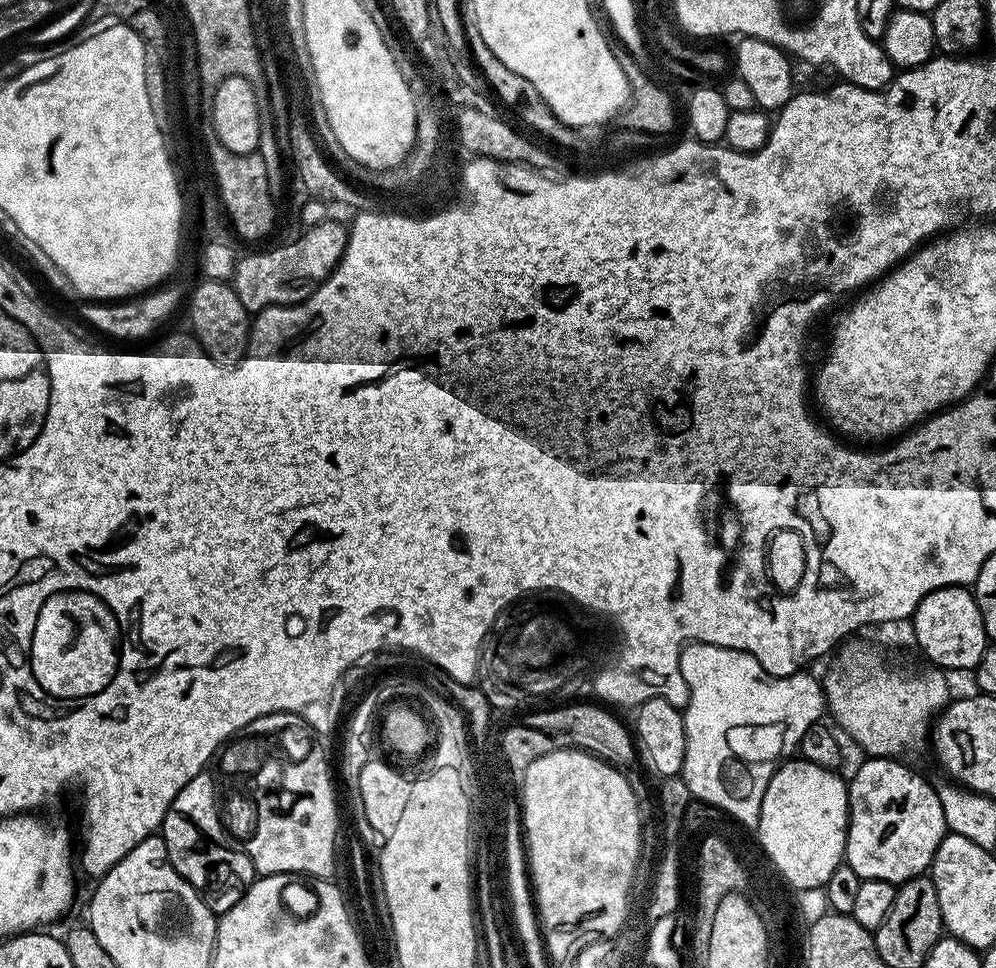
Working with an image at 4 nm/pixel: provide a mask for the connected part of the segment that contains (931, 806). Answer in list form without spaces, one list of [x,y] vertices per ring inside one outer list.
[[[865,759],[848,785],[848,837],[844,860],[861,880],[882,878],[894,885],[925,875],[946,835],[940,793],[899,759]]]

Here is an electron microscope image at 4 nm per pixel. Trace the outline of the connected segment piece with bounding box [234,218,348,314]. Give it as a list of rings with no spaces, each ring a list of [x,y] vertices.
[[[329,218],[303,234],[305,236],[298,237],[293,244],[277,252],[260,252],[245,260],[243,257],[237,263],[234,287],[249,314],[261,312],[272,304],[301,304],[336,269],[336,264],[344,256],[344,247],[348,244],[348,228],[340,225],[335,218]]]

